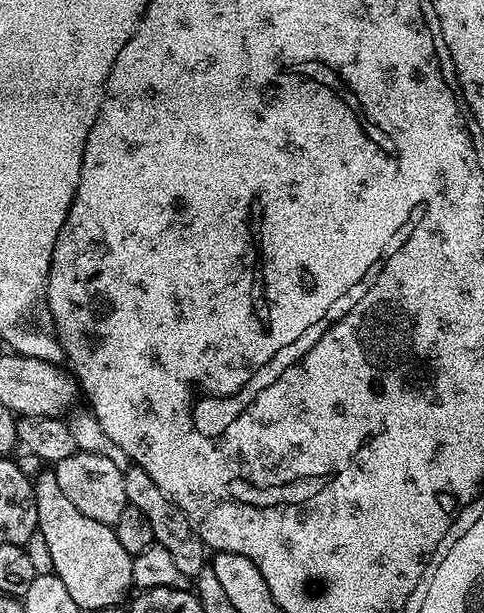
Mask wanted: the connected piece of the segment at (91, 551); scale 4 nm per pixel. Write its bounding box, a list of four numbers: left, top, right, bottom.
[33,469,124,585]

